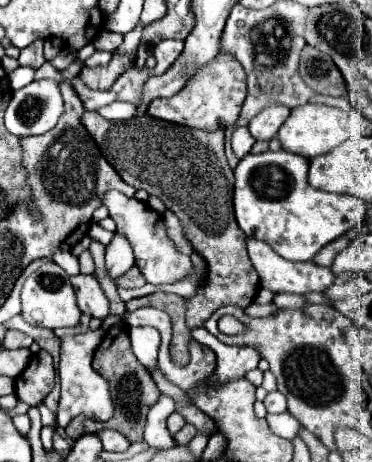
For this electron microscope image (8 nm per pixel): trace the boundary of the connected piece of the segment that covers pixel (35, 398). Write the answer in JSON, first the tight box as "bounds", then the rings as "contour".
{"bounds":[16,351,54,405],"contour":[[[38,351],[24,373],[16,379],[16,395],[28,405],[38,405],[52,391],[54,385],[54,365],[46,351]]]}

